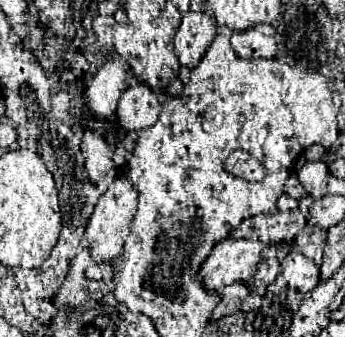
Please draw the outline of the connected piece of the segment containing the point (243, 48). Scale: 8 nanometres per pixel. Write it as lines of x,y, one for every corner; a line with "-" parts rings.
247,28
241,32
233,32
231,46
241,58
271,58
275,54
275,42
271,36
261,34
257,28

